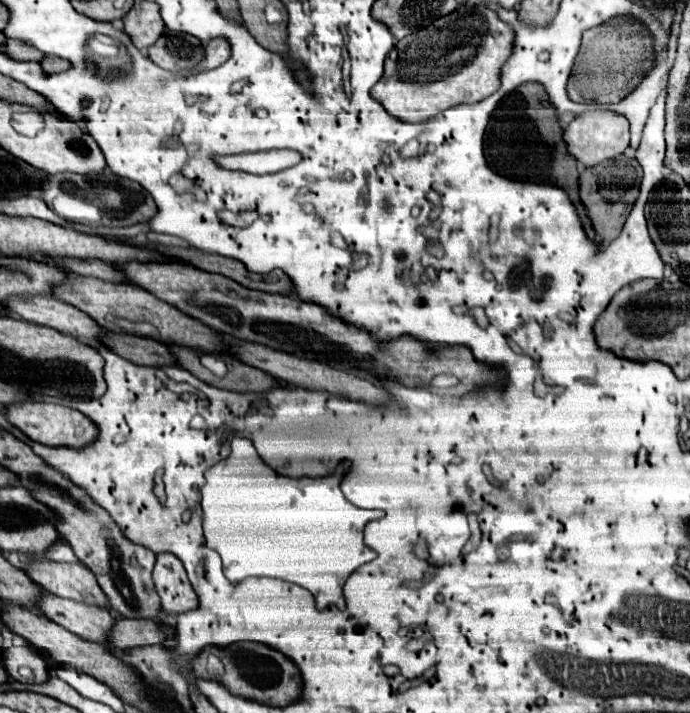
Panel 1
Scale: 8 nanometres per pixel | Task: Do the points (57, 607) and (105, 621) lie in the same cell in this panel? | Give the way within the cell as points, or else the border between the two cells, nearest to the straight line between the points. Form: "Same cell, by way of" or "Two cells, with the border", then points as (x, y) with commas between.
Same cell, by way of (83, 612)

